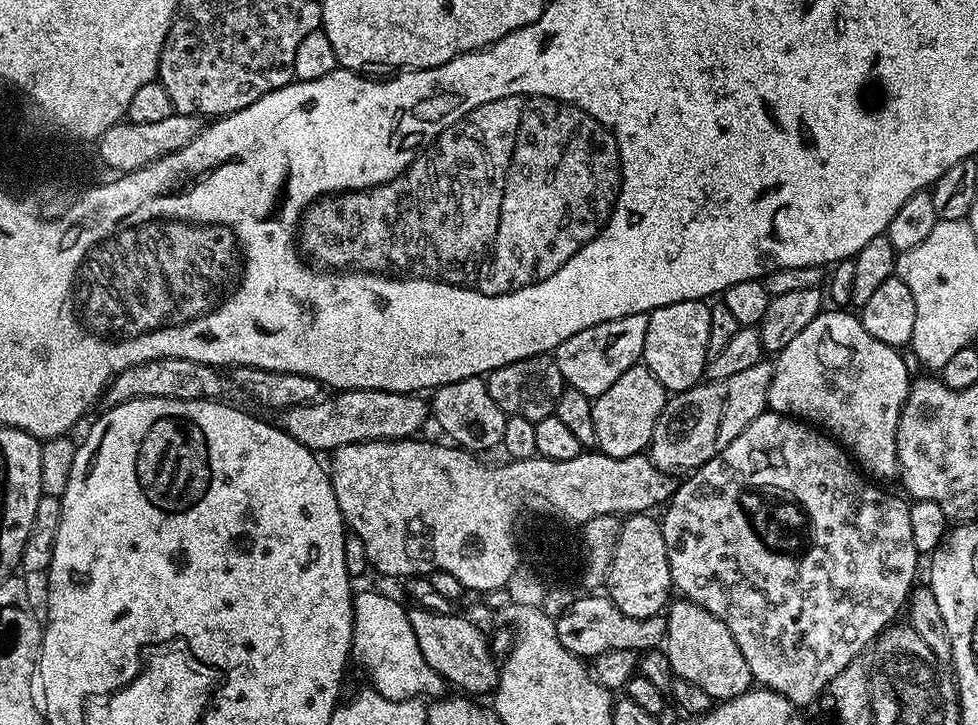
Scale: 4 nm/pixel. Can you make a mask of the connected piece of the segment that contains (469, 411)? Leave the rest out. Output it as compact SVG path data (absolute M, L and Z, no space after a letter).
M479 376L462 378L462 382L450 382L446 386L435 389L430 397L430 416L445 432L447 439L457 448L473 454L484 454L491 448L499 449L504 442L504 431L508 417L490 398L487 379Z

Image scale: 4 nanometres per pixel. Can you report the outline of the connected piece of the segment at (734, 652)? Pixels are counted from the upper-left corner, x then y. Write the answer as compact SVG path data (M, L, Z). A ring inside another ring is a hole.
M680 598L677 601L677 604L673 603L666 612L666 655L673 673L679 679L706 690L706 694L710 694L716 702L733 700L735 696L749 691L754 681L750 674L750 666L746 666L746 658L742 658L742 650L738 650L738 642L734 642L734 634L730 634L726 625L718 618L714 618L710 610L693 604L687 598Z

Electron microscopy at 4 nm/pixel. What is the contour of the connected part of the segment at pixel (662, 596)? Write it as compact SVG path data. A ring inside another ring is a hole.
M652 514L629 515L620 525L614 558L606 577L608 599L622 610L622 614L645 620L661 615L669 603L668 595L673 592L670 558L666 558L666 538L661 521L657 517L655 520Z

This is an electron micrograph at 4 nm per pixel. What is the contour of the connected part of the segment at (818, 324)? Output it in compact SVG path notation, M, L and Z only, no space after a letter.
M848 310L828 311L819 312L814 322L810 322L810 326L806 326L806 330L795 336L790 346L775 357L768 408L831 434L873 481L895 481L900 471L896 441L898 422L910 387L908 364L897 349L886 346L886 342L878 342L878 338L870 335L866 326L862 326L859 315L852 313L851 316Z

